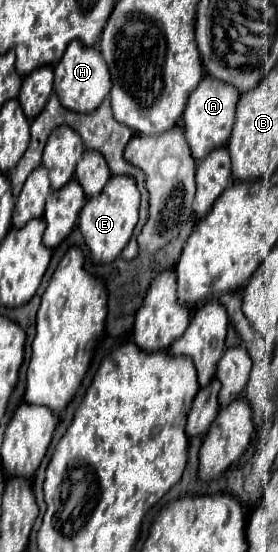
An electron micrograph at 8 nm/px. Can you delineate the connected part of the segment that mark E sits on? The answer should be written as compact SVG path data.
M111 177L107 189L103 189L99 197L87 199L79 215L79 231L83 233L83 239L95 263L111 263L117 259L117 255L131 239L131 233L137 225L137 213L139 213L139 191L135 181L131 181L131 177Z

